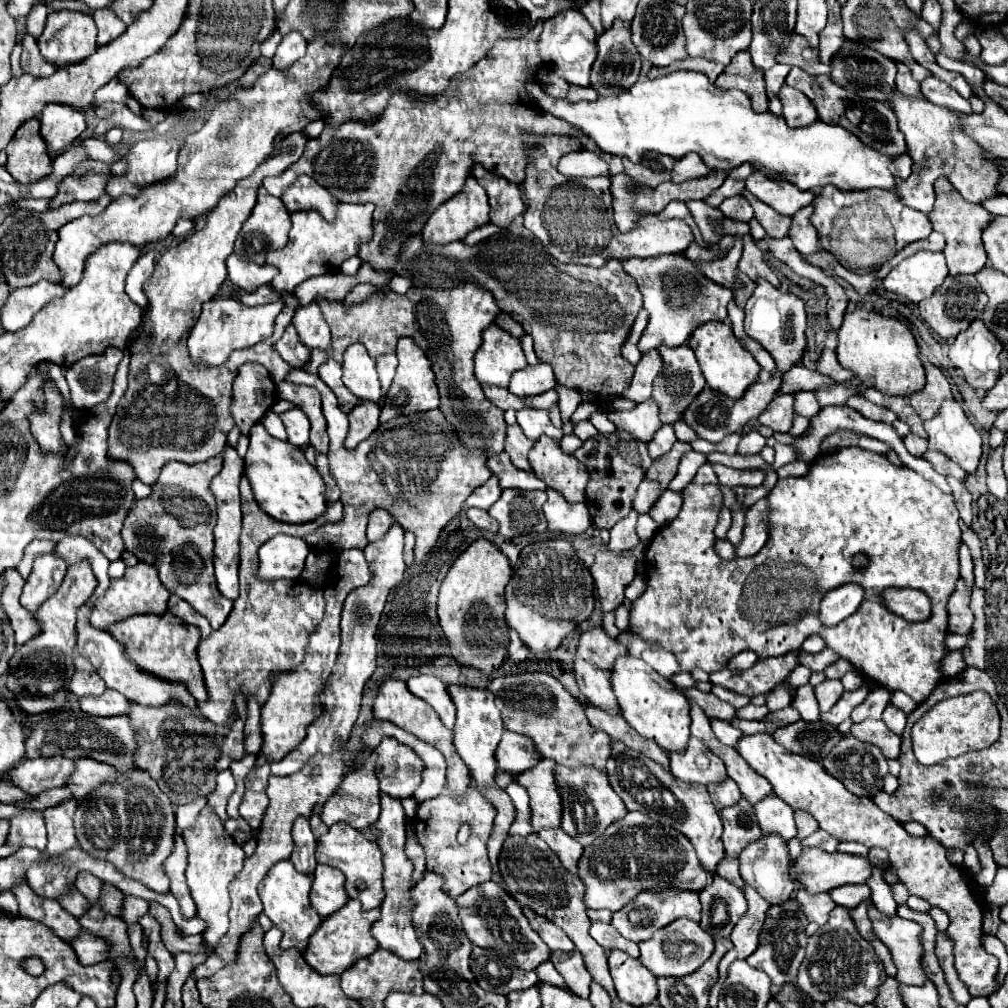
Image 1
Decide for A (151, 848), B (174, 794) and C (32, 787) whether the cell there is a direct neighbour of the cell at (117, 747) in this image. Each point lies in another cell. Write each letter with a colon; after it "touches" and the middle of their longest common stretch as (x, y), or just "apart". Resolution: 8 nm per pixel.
A: touches (128, 773)
B: touches (136, 740)
C: touches (51, 755)

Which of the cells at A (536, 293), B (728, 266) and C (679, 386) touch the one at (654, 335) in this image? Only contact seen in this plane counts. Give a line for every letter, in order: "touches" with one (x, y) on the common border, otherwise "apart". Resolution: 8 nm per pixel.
A: touches (635, 282)
B: touches (711, 279)
C: touches (669, 345)

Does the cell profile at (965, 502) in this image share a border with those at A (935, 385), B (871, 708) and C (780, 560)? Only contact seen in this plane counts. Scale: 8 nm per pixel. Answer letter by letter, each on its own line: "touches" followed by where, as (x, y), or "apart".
A: apart
B: apart
C: touches (956, 506)

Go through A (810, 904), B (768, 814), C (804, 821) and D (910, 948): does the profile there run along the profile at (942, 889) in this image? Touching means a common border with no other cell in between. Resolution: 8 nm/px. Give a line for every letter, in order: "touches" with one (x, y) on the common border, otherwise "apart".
A: apart
B: touches (783, 800)
C: touches (809, 815)
D: apart

